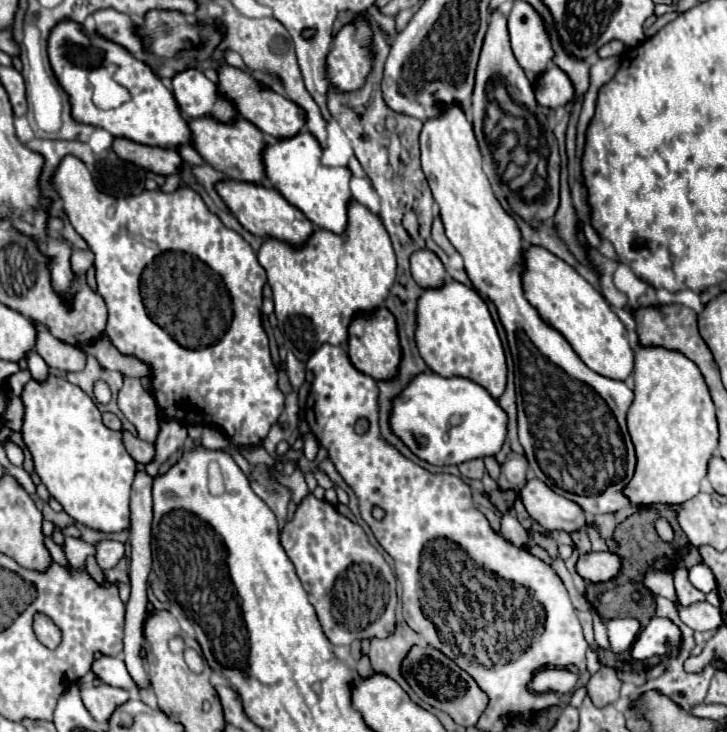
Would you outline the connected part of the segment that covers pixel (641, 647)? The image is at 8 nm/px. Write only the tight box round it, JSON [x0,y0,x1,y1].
[631,617,681,659]

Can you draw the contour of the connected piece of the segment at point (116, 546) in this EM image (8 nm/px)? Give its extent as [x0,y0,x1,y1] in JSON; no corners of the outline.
[95,541,125,571]

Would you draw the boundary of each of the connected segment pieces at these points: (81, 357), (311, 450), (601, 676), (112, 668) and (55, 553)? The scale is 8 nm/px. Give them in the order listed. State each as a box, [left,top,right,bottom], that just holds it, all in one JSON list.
[[33,321,87,373],[303,433,319,461],[587,667,621,707],[91,655,135,691],[45,537,67,567]]

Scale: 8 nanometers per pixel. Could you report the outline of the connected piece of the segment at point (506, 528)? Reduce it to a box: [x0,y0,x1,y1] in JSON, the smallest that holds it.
[501,515,529,547]

